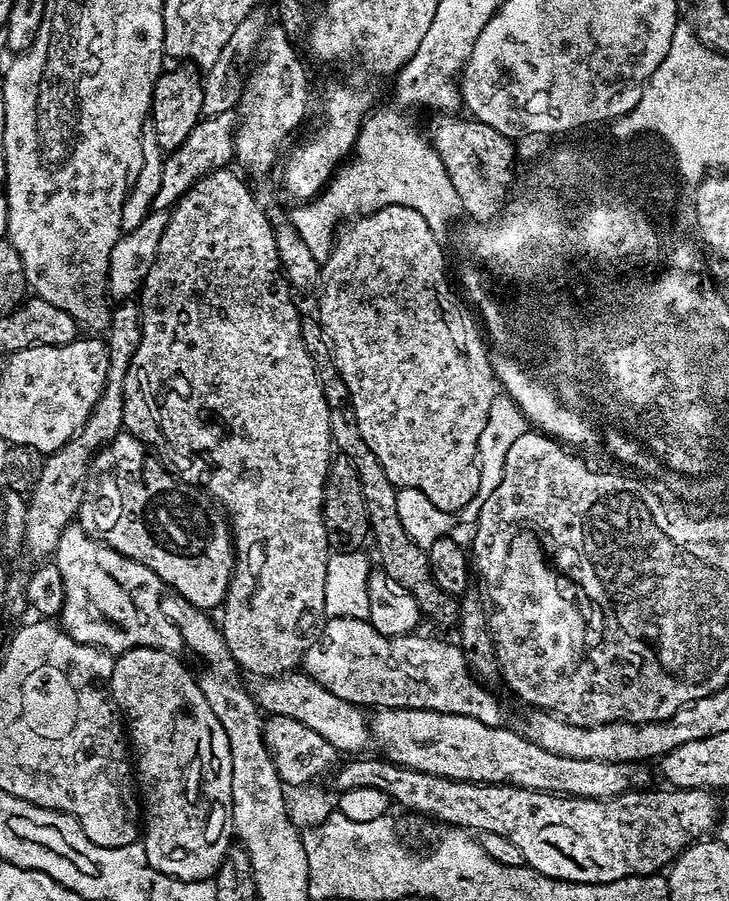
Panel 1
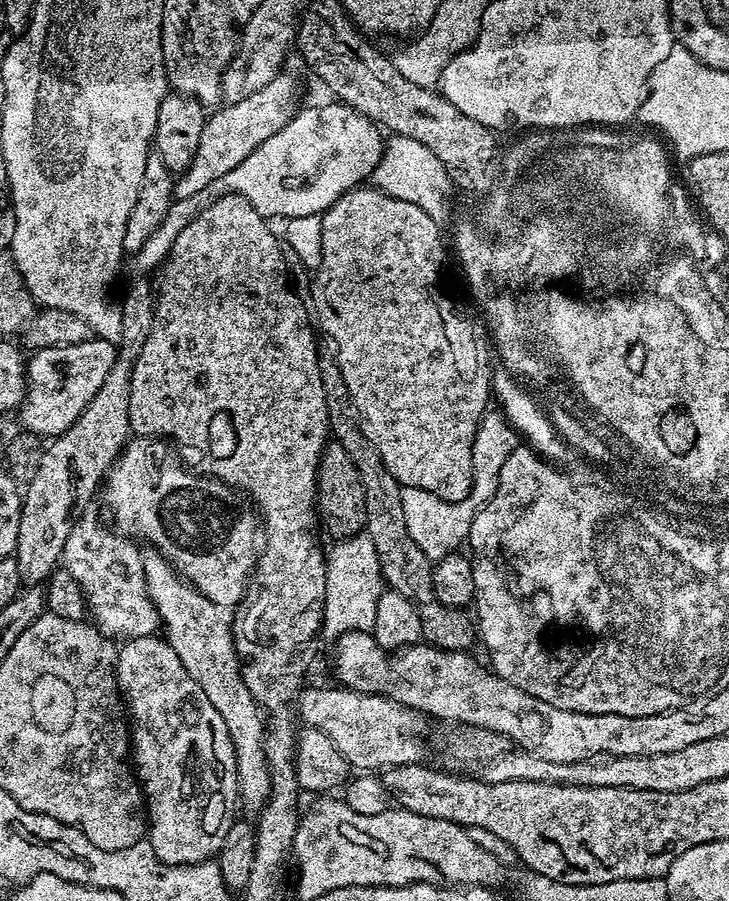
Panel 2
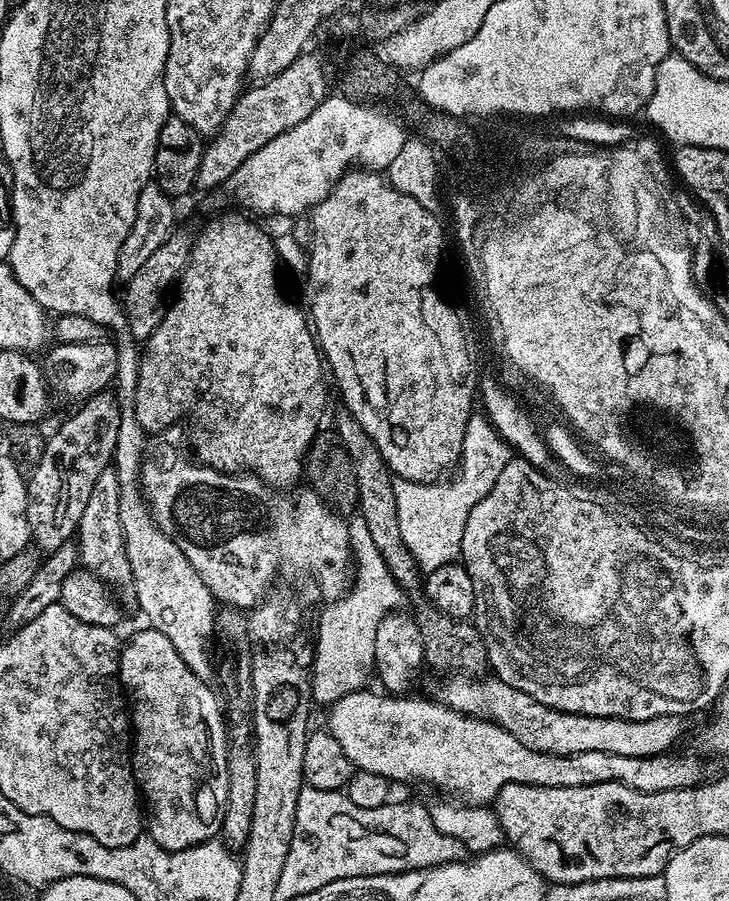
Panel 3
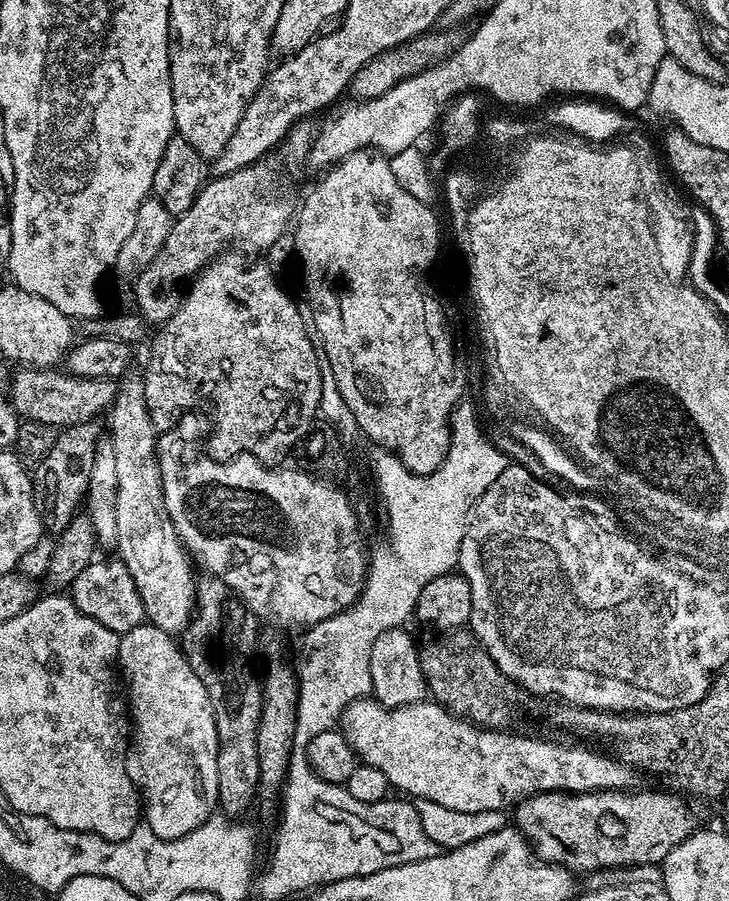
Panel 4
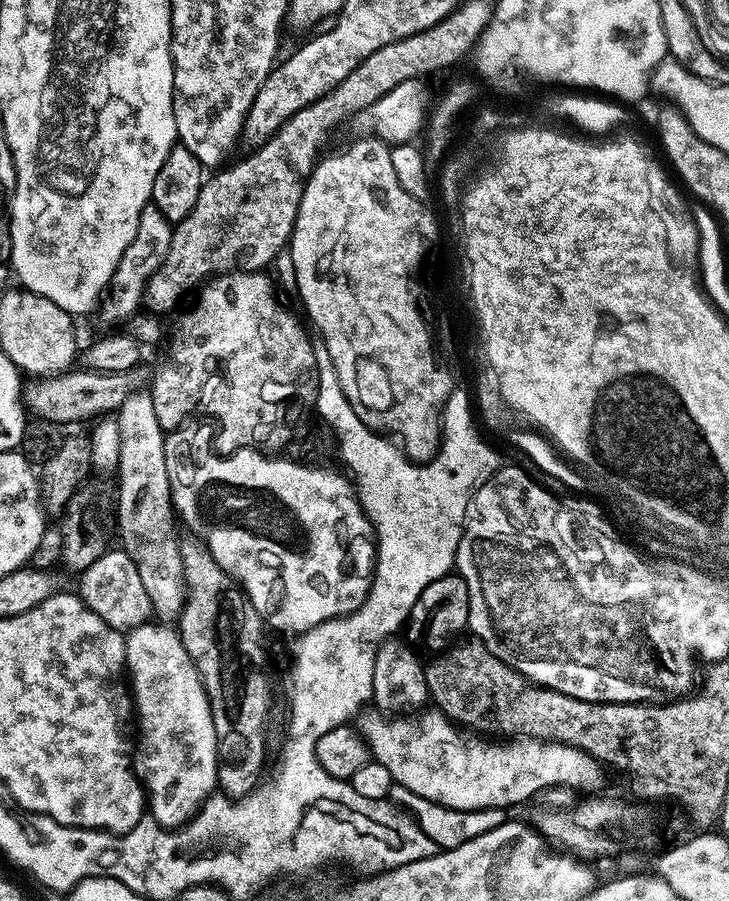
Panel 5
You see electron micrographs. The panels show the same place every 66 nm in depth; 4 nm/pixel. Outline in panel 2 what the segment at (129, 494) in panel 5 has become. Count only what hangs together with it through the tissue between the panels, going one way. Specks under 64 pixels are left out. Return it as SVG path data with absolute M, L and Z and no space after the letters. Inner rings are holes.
M152 550L143 557L144 577L148 594L152 599L162 625L163 639L167 640L168 645L178 654L178 662L186 666L186 674L202 686L202 694L210 698L210 706L218 710L222 722L226 722L226 734L230 734L230 742L234 746L234 758L236 759L236 781L238 782L239 803L251 814L259 813L264 807L264 802L270 794L270 770L266 762L266 750L264 749L264 733L266 731L266 720L262 715L260 705L254 702L250 690L246 690L246 682L240 673L240 657L236 654L236 647L232 641L232 630L227 619L223 620L222 609L210 602L210 598L201 595L198 589L187 580L184 580L176 569L160 555L159 552Z

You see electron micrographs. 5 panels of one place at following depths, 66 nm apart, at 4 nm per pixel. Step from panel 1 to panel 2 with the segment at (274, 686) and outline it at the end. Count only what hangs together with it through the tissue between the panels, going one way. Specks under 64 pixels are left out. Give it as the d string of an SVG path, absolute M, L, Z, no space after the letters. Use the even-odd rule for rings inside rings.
M343 686L335 687L305 687L294 707L307 727L322 730L322 734L334 742L338 754L346 758L349 766L360 768L356 770L383 770L403 764L418 764L425 759L420 735L424 732L426 720L419 712L384 696L370 696Z

